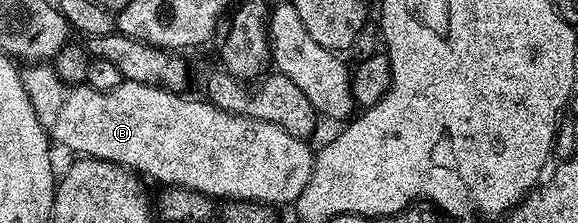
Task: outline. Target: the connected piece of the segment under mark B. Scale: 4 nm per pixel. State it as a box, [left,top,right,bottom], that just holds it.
[20,62,315,206]

